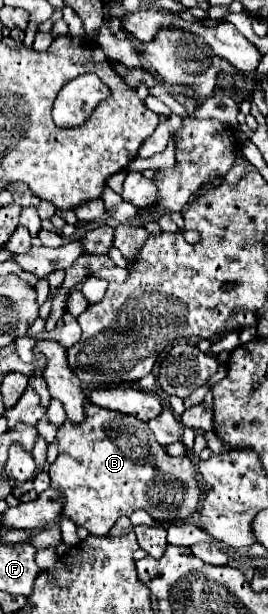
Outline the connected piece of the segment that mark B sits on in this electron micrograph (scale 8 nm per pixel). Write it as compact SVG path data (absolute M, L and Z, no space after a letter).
M89 405L85 409L85 415L87 419L81 425L75 425L71 421L65 421L61 425L57 431L59 455L55 463L49 465L51 487L59 489L65 497L65 517L69 517L77 527L85 527L91 535L107 535L121 515L129 517L137 509L147 511L155 521L165 525L185 523L197 511L201 501L201 487L195 477L195 465L187 455L177 459L169 457L165 449L153 439L149 425L133 419L131 415L121 415L119 411L109 411L97 405Z

